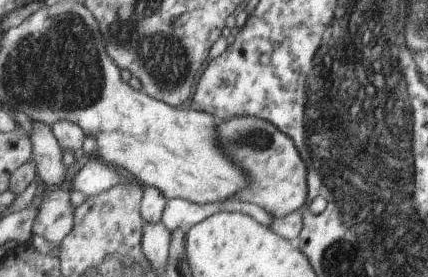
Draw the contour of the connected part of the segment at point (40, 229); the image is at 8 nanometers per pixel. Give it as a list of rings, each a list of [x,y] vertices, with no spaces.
[[[60,188],[45,190],[34,218],[31,235],[36,235],[58,245],[72,229],[73,212],[70,208],[70,192]]]

